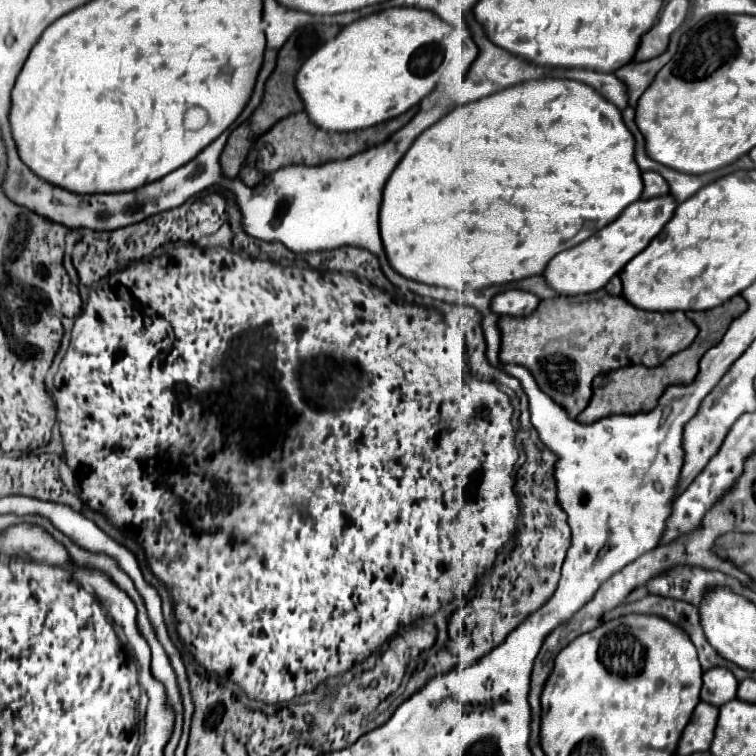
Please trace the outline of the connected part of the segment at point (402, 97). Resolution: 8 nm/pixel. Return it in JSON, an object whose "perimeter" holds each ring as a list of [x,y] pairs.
{"perimeter":[[[387,8],[383,12],[355,20],[353,24],[345,26],[337,38],[325,42],[301,66],[295,84],[305,104],[305,112],[315,126],[329,132],[369,128],[407,112],[433,90],[433,78],[439,80],[439,66],[445,60],[443,40],[453,32],[455,28],[445,24],[437,14],[417,8]]]}

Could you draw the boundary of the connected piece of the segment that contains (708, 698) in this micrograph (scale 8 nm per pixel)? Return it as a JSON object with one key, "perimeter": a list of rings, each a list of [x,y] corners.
{"perimeter":[[[711,668],[703,674],[701,700],[713,706],[723,706],[737,694],[737,680],[727,668]]]}

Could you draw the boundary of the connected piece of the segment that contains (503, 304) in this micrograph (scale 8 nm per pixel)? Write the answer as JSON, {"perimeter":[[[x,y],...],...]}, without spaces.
{"perimeter":[[[505,290],[493,298],[491,310],[501,316],[527,316],[537,308],[537,304],[539,298],[527,290]]]}

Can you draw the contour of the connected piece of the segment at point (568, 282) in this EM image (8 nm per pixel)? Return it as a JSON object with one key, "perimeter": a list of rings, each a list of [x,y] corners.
{"perimeter":[[[671,194],[633,202],[609,226],[599,230],[585,242],[557,254],[543,272],[547,284],[553,290],[557,290],[557,294],[565,294],[565,296],[577,296],[577,294],[589,294],[589,292],[601,290],[615,274],[619,274],[625,268],[625,264],[631,258],[635,258],[641,250],[647,248],[647,244],[671,220],[671,214],[675,212],[675,208],[677,208],[677,202],[673,200]]]}

